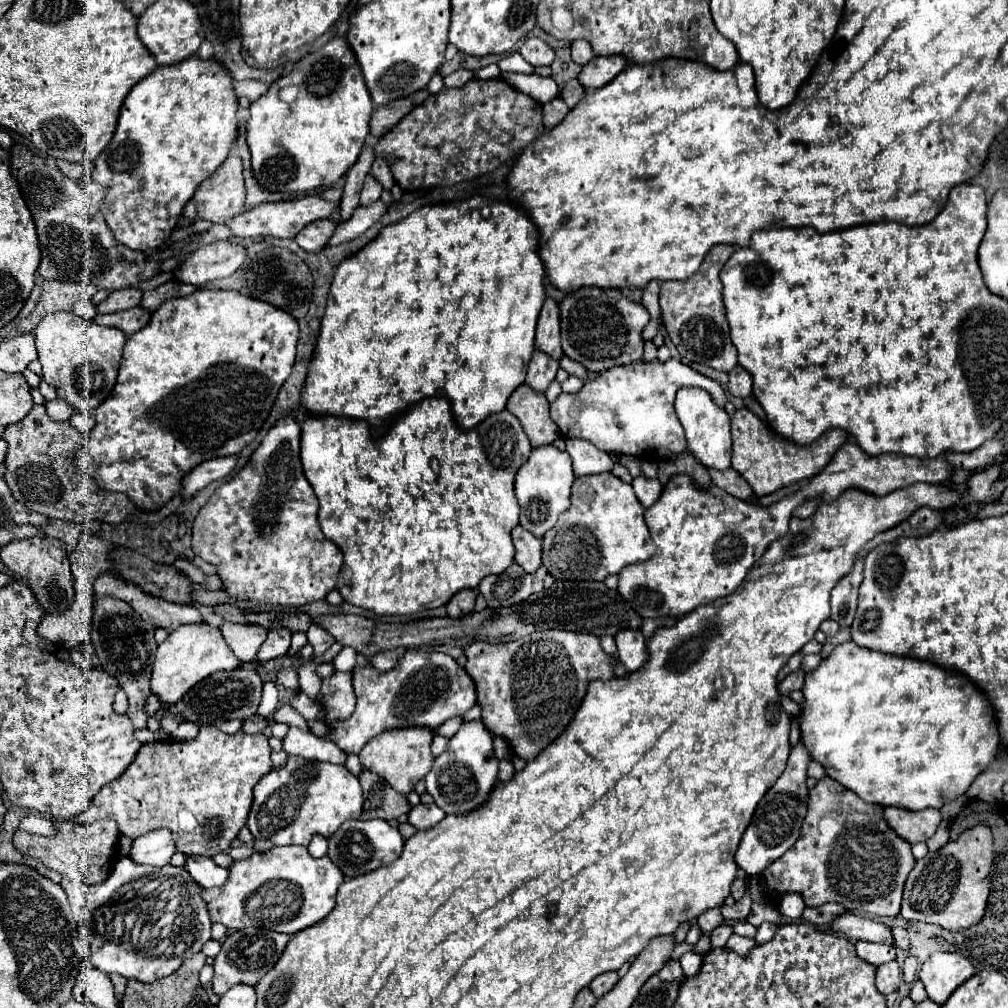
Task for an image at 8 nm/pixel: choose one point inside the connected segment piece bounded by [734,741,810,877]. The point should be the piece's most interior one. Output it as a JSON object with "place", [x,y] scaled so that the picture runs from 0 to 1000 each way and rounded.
{"place":[770,817]}

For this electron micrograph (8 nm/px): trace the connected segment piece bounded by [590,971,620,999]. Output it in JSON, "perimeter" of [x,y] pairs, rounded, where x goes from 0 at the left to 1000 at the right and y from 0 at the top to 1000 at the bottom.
{"perimeter":[[[605,963],[605,965],[597,965],[597,967],[593,967],[587,975],[585,975],[585,983],[595,991],[595,989],[599,989],[611,975],[613,975],[613,965],[609,965],[609,963]]]}

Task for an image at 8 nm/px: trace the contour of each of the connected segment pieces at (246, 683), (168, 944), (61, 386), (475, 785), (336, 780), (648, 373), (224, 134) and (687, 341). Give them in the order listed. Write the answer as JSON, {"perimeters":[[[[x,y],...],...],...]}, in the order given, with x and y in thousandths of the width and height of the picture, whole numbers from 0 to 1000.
{"perimeters":[[[[230,664],[230,666],[216,666],[208,672],[200,674],[196,680],[192,680],[181,695],[175,699],[177,705],[181,705],[187,715],[192,717],[208,717],[208,715],[228,715],[228,713],[242,713],[254,707],[260,691],[260,676],[254,666],[248,664]]],[[[117,850],[115,856],[113,856],[113,862],[109,862],[109,870],[107,870],[105,874],[97,876],[97,878],[87,878],[83,884],[85,884],[85,892],[87,892],[87,898],[85,898],[85,900],[87,900],[89,953],[91,953],[91,957],[93,957],[95,961],[99,961],[99,963],[119,965],[119,967],[123,967],[123,969],[127,969],[127,971],[135,971],[135,973],[141,973],[141,975],[151,975],[151,973],[155,973],[155,971],[161,971],[161,969],[173,965],[173,963],[181,957],[183,951],[187,951],[187,949],[190,949],[192,945],[196,945],[196,943],[200,941],[200,938],[208,932],[208,918],[210,918],[210,916],[208,916],[208,910],[206,910],[206,904],[204,904],[204,896],[202,896],[200,890],[198,890],[200,880],[196,880],[196,878],[188,872],[188,868],[185,866],[183,860],[171,860],[171,858],[165,858],[165,860],[161,860],[161,862],[157,862],[157,860],[141,860],[141,858],[135,858],[135,856],[133,856],[131,852],[127,852],[127,850]]],[[[73,311],[46,313],[38,320],[34,332],[38,358],[42,362],[42,376],[52,382],[58,394],[65,396],[75,408],[93,410],[115,380],[125,332],[115,324],[101,324],[79,316]]],[[[478,715],[458,717],[454,727],[446,733],[444,743],[433,751],[431,761],[421,771],[425,787],[431,791],[431,797],[448,809],[464,809],[482,797],[488,783],[494,777],[494,753],[490,751],[488,729],[482,725]]],[[[286,749],[282,761],[272,763],[260,771],[252,781],[252,797],[246,809],[246,822],[252,832],[266,834],[270,838],[302,838],[306,840],[312,828],[327,830],[341,814],[355,813],[359,807],[359,783],[355,771],[351,771],[341,759],[329,759],[321,755],[308,755],[296,749]]],[[[671,356],[661,360],[629,358],[627,362],[609,364],[595,370],[595,374],[581,378],[577,388],[571,392],[558,390],[546,402],[546,412],[560,434],[581,436],[601,449],[609,447],[613,451],[629,451],[639,457],[653,457],[681,445],[679,426],[669,410],[669,394],[677,384],[700,386],[712,404],[718,404],[720,400],[720,390],[708,376],[702,376]]],[[[196,55],[188,59],[155,66],[147,76],[137,80],[123,98],[115,132],[107,146],[93,158],[87,176],[107,188],[99,201],[99,209],[105,217],[111,233],[129,247],[155,247],[177,225],[177,215],[183,203],[192,193],[194,186],[208,176],[220,160],[226,156],[234,138],[236,126],[236,96],[230,86],[230,76],[218,66],[216,61],[202,61]]],[[[708,243],[704,251],[700,251],[696,263],[692,265],[692,271],[679,279],[661,279],[655,281],[655,311],[657,311],[657,322],[663,328],[665,338],[671,342],[673,350],[683,358],[698,360],[712,368],[724,368],[732,362],[730,346],[724,338],[722,330],[722,318],[720,318],[720,307],[716,301],[716,281],[712,277],[714,267],[728,251],[728,245],[724,243]]]]}

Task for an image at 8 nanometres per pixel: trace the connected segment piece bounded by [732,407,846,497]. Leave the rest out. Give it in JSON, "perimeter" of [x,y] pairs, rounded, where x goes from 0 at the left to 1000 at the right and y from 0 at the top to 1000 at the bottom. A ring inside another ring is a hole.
{"perimeter":[[[732,406],[726,412],[726,463],[744,479],[752,493],[764,491],[774,483],[780,483],[788,477],[812,471],[827,449],[839,439],[839,428],[823,426],[804,443],[794,443],[782,438],[776,438],[766,432],[760,420],[756,420],[744,406]]]}

